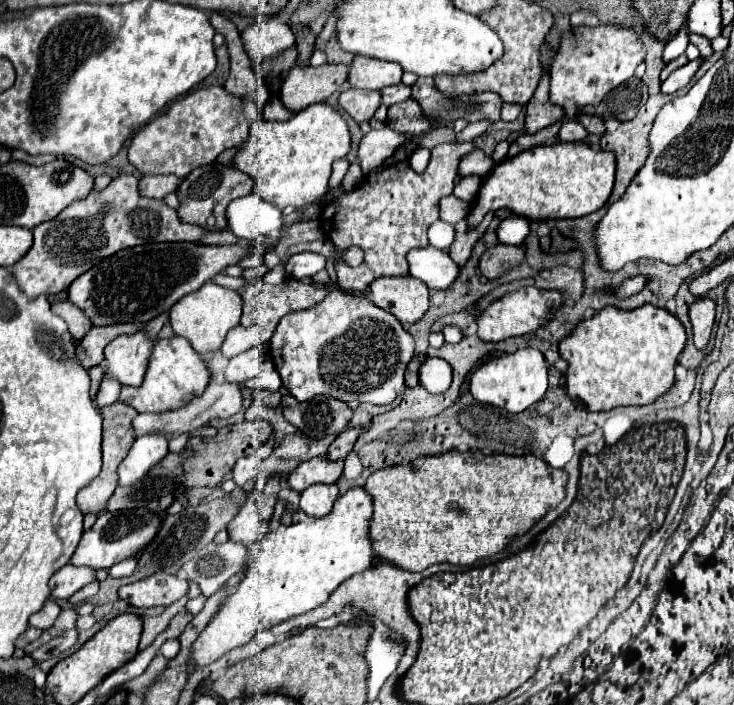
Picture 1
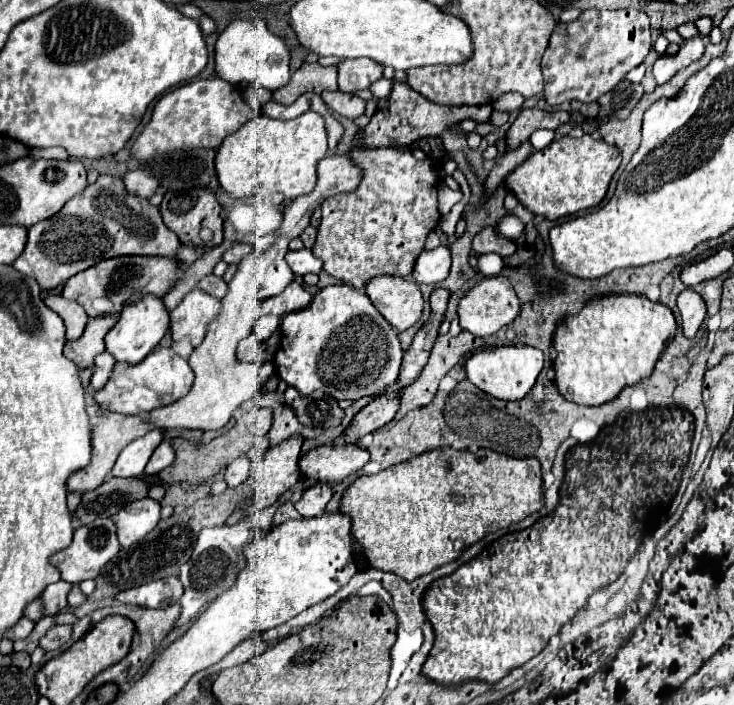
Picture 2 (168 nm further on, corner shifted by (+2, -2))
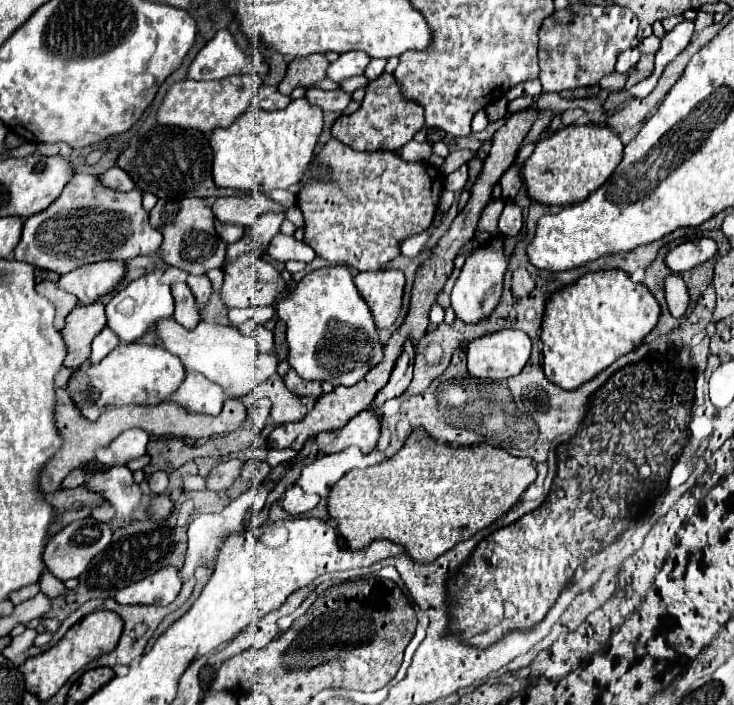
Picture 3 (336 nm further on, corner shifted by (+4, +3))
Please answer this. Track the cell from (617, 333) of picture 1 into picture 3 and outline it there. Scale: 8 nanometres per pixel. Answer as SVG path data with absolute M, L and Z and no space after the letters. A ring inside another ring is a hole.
M621 269L587 273L583 279L557 289L547 297L541 323L545 377L563 389L577 389L615 359L631 353L635 343L641 343L657 325L659 315L661 309L651 291L643 283L633 283Z

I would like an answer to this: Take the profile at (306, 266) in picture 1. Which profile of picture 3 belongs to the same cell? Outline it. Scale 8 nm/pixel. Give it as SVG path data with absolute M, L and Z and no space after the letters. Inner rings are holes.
M277 233L269 245L267 253L277 261L303 261L311 263L315 259L315 251L305 245L305 241L297 241L293 235Z

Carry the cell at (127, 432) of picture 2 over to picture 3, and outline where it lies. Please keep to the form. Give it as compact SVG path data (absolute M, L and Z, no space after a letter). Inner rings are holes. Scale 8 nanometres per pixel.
M59 389L59 393L55 393L55 423L59 429L59 435L63 437L63 445L59 449L59 453L55 453L55 457L51 457L51 461L47 461L47 467L41 469L37 487L41 493L55 493L61 487L61 481L65 479L67 473L71 473L73 469L89 463L95 459L95 449L99 445L109 445L121 431L131 429L131 427L141 427L145 429L149 435L153 433L155 437L193 437L193 439L209 439L211 435L225 435L229 431L235 431L237 427L241 427L241 423L245 421L247 409L243 405L241 399L237 401L227 401L221 415L217 417L207 417L207 415L199 415L199 413L187 413L187 409L179 409L179 405L171 405L171 401L163 401L159 405L131 405L131 407L109 407L103 409L99 421L91 423L87 421L79 409L75 409L73 401L67 397L65 389Z

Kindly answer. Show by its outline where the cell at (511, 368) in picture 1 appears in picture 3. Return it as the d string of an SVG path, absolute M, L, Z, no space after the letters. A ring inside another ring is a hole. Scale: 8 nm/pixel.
M499 329L467 345L467 369L473 377L507 379L521 373L531 355L531 339L517 329Z

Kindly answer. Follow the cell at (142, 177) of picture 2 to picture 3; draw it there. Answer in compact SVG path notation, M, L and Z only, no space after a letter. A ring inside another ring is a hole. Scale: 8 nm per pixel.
M111 167L105 173L101 173L99 181L103 181L103 185L107 185L109 189L115 189L115 191L131 191L131 189L135 189L135 183L131 181L131 177L119 167Z

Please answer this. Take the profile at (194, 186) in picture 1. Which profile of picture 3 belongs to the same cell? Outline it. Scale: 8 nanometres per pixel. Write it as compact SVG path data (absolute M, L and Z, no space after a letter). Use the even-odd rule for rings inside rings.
M159 199L157 205L149 211L149 221L163 235L159 253L167 265L183 269L189 275L205 275L209 269L221 267L225 263L227 243L219 241L213 225L215 215L211 207L205 205L205 199Z

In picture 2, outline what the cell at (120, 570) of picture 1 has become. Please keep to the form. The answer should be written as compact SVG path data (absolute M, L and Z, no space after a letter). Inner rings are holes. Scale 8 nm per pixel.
M151 498L131 502L125 508L121 508L121 512L113 516L113 520L117 524L121 546L129 548L157 526L157 522L161 520L161 506Z

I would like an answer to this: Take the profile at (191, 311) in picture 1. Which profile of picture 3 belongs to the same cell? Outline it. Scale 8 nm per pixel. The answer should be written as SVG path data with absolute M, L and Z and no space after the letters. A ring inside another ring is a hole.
M173 283L171 293L175 297L173 319L181 323L185 329L193 329L199 323L199 313L197 313L197 303L191 289L185 283Z

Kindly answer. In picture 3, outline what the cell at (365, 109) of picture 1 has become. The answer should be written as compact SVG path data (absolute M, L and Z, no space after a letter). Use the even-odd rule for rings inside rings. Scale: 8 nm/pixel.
M307 89L307 95L305 99L311 103L311 105L317 105L319 109L323 111L337 111L337 113L343 113L343 109L349 105L351 101L351 95L347 95L345 91L321 91L321 89Z

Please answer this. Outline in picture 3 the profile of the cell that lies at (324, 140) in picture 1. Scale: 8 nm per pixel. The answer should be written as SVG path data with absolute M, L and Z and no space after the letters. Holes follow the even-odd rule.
M305 99L291 101L281 111L263 111L259 107L249 107L247 113L239 115L231 127L219 127L211 135L211 149L213 149L213 179L217 187L229 187L239 191L253 191L269 195L273 189L289 189L303 177L303 169L307 169L317 137L323 127L323 111L319 107L307 105Z

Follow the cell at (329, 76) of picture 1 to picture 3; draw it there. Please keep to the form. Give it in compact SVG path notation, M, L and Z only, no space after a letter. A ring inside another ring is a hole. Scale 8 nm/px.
M315 53L311 57L299 57L287 63L287 73L279 83L279 91L283 95L291 95L295 87L311 87L317 81L325 79L325 69L329 61L323 53Z

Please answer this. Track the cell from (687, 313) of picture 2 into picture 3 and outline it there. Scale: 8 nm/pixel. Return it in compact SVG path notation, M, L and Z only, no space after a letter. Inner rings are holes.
M669 275L665 277L665 301L667 301L667 307L671 311L673 317L683 317L683 313L687 311L687 305L689 305L689 293L687 293L687 287L683 283L683 279L679 275Z

